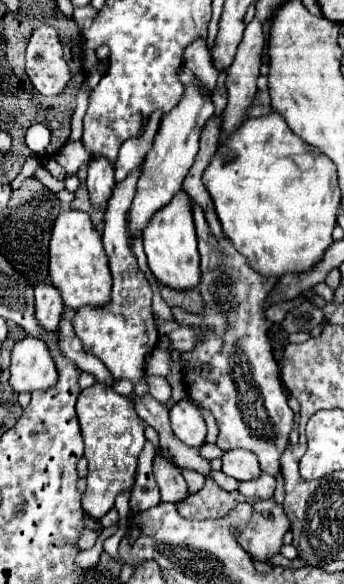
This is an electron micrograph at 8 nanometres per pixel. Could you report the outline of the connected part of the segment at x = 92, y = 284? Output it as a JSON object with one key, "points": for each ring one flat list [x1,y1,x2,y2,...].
{"points":[[64,211,58,215,50,239,50,279,60,291,66,311,78,311,82,307,100,309,110,305,112,277,108,269,108,257,104,253,102,239,86,213]]}

